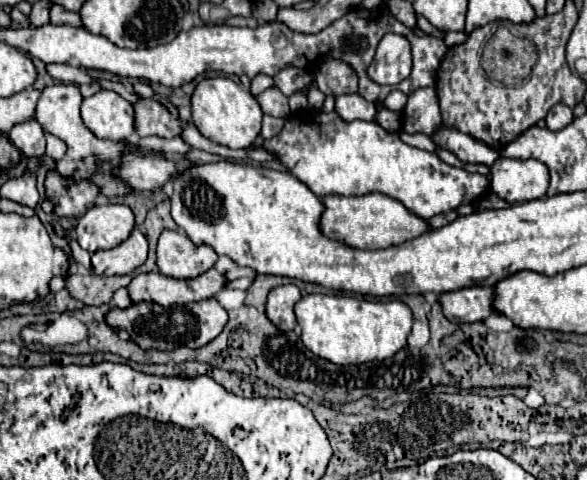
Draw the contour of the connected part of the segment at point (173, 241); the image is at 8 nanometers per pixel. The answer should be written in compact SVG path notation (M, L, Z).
M164 230L156 248L156 264L164 276L170 278L196 278L210 270L218 254L210 246L196 246L186 234Z

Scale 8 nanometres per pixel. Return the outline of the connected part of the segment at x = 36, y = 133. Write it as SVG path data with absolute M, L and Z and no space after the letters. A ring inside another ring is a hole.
M36 118L28 120L28 122L22 122L22 124L16 124L12 130L10 130L10 140L28 156L28 158L40 158L44 154L44 144L46 144L46 138L44 138L44 130L40 128L40 124L36 122Z

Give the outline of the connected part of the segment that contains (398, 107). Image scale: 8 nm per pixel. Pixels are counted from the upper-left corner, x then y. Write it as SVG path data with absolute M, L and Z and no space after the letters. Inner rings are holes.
M394 90L394 92L390 92L390 96L386 96L382 106L386 106L388 110L394 110L394 112L402 112L406 106L406 100L408 100L408 96L404 92Z

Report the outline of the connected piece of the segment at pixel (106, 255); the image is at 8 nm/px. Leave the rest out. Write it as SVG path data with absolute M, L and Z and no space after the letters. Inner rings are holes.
M134 228L128 240L118 244L118 248L102 250L92 254L92 274L96 276L124 276L134 272L146 262L148 242L146 236Z

